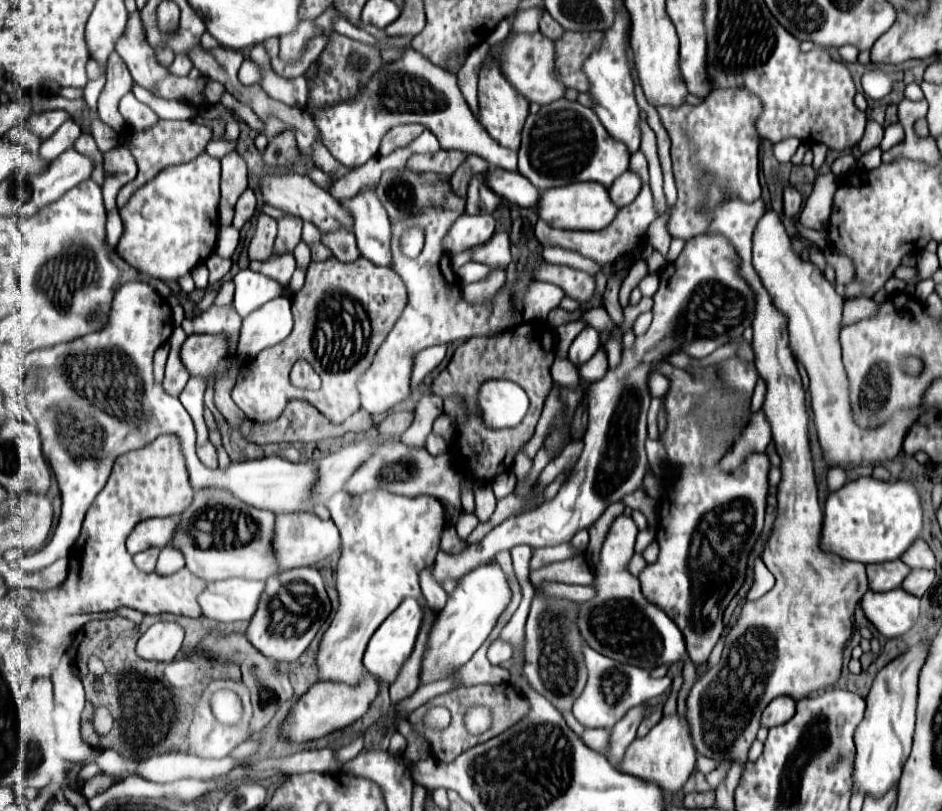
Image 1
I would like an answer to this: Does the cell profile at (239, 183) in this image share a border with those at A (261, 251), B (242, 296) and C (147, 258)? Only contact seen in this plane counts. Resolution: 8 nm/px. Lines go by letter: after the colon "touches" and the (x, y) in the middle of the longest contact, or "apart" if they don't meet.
A: apart
B: apart
C: touches (220, 192)

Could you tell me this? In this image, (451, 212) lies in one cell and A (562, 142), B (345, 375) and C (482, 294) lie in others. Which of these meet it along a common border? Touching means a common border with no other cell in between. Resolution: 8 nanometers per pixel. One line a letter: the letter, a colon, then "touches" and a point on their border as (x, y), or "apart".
A: apart
B: touches (389, 331)
C: touches (478, 302)

